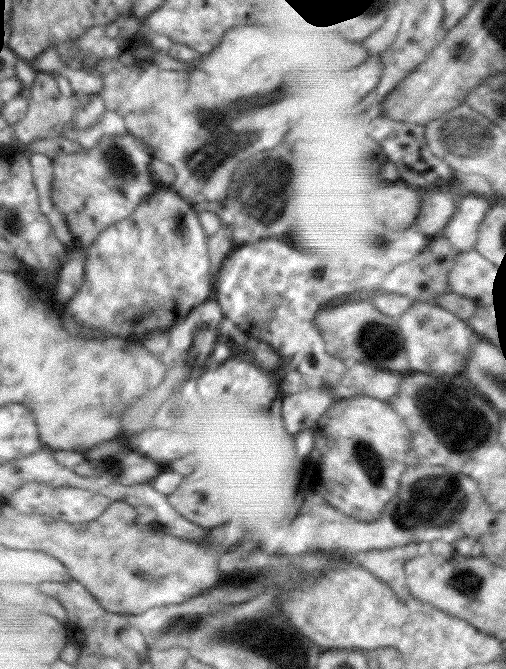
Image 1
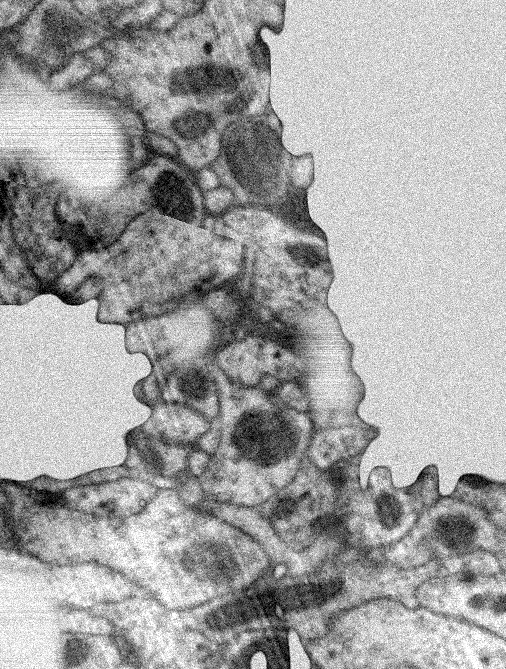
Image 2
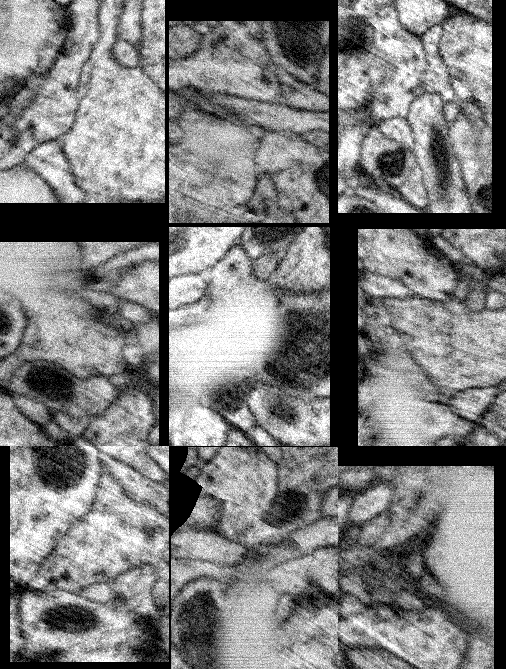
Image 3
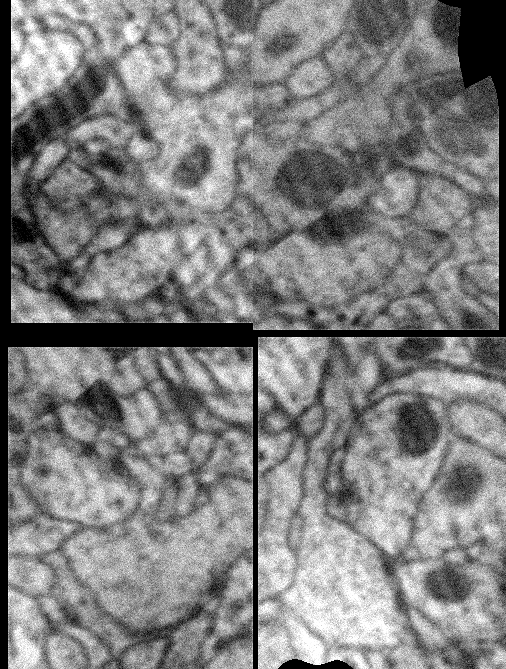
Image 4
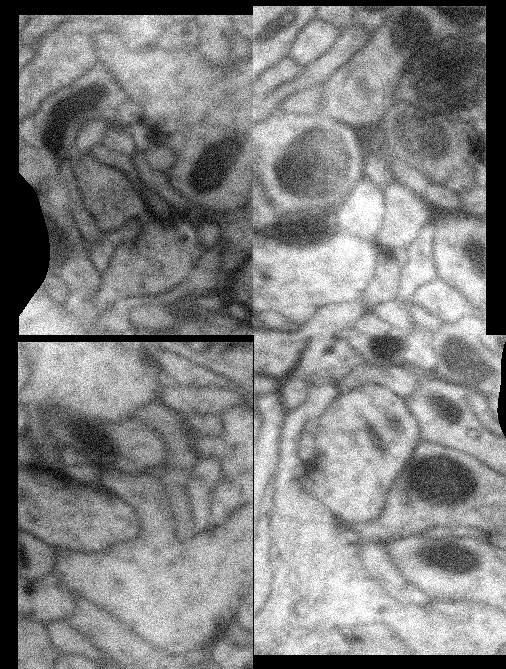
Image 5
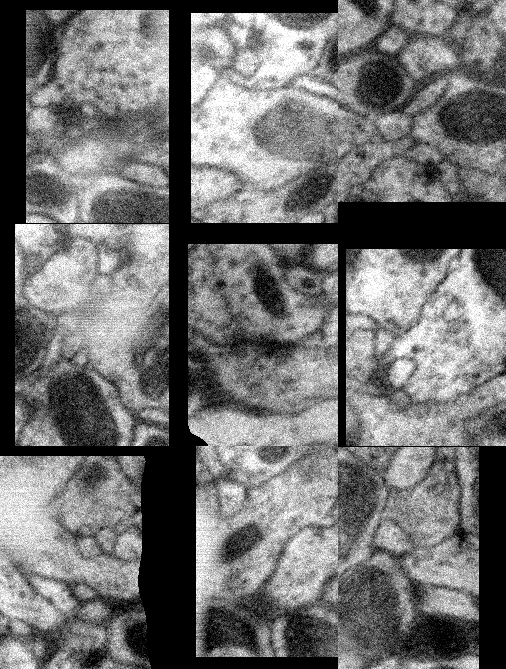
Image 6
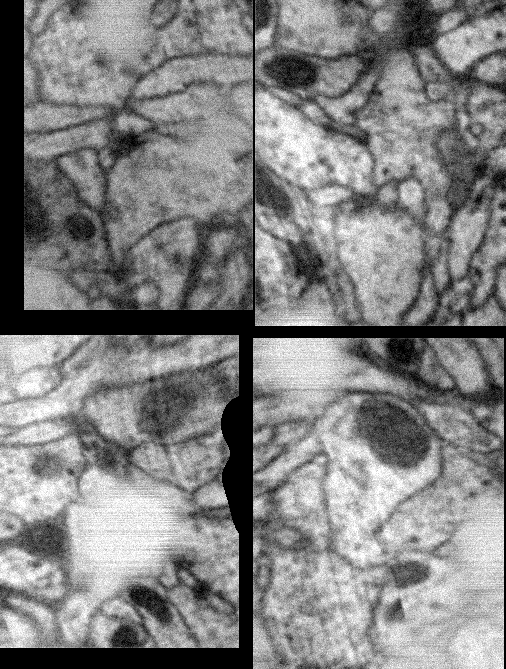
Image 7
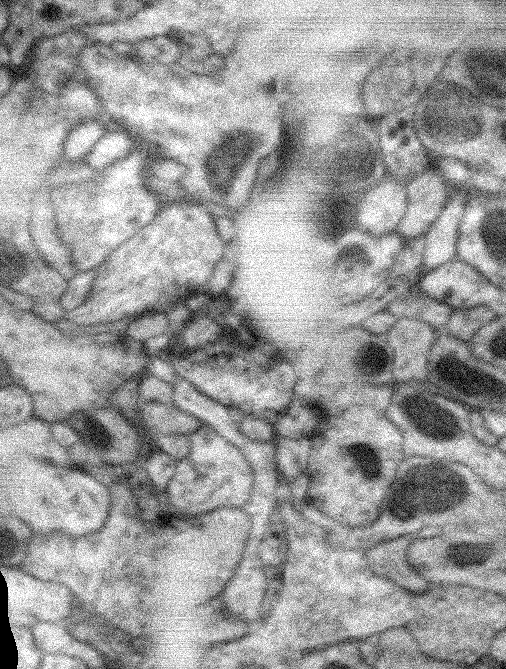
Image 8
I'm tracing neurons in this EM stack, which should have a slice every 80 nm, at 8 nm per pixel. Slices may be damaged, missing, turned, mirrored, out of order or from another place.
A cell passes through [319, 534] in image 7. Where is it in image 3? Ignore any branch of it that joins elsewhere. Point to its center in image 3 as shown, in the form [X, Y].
[129, 28]

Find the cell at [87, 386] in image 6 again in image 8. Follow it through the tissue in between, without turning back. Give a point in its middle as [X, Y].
[100, 218]

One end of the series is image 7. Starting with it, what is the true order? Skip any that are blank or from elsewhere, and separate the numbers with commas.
7, 3, 4, 5, 8, 1, 2, 6

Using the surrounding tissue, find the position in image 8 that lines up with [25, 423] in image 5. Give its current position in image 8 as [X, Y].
[24, 407]

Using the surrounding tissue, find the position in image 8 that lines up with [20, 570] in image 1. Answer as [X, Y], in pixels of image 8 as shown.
[53, 611]

